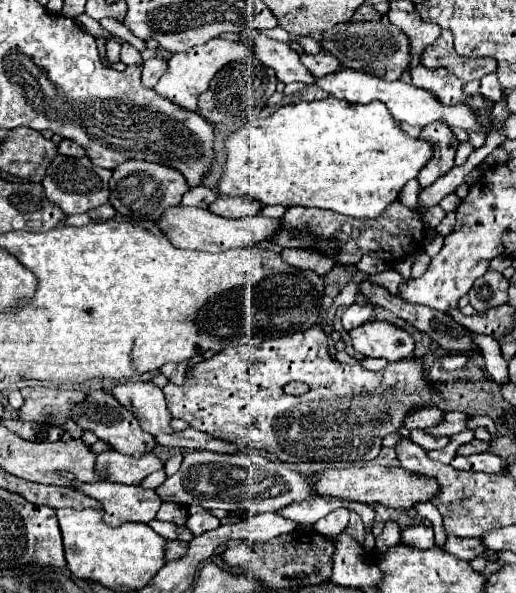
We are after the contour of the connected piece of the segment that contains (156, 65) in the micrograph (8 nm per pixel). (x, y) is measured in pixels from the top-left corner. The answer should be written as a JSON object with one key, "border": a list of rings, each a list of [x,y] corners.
{"border":[[[149,59],[149,61],[143,61],[143,73],[141,73],[141,81],[145,87],[155,87],[159,77],[163,75],[163,69],[167,67],[165,61],[161,59]]]}

